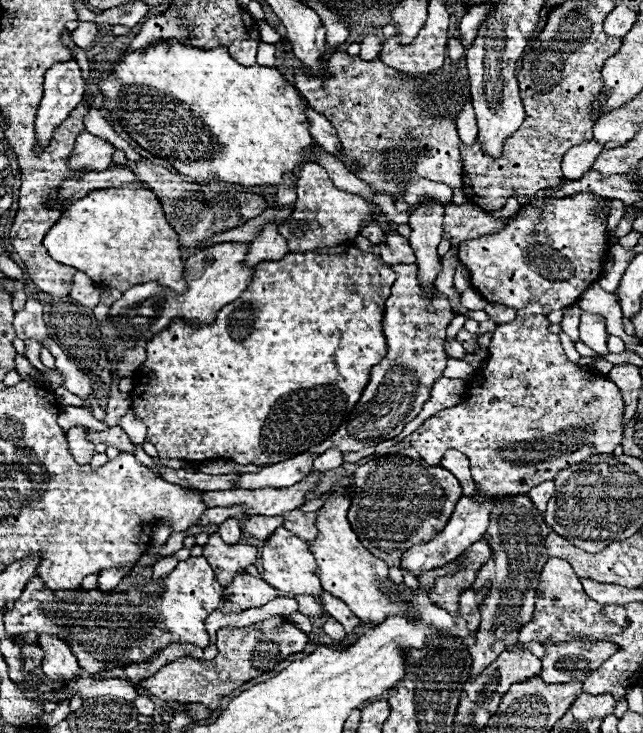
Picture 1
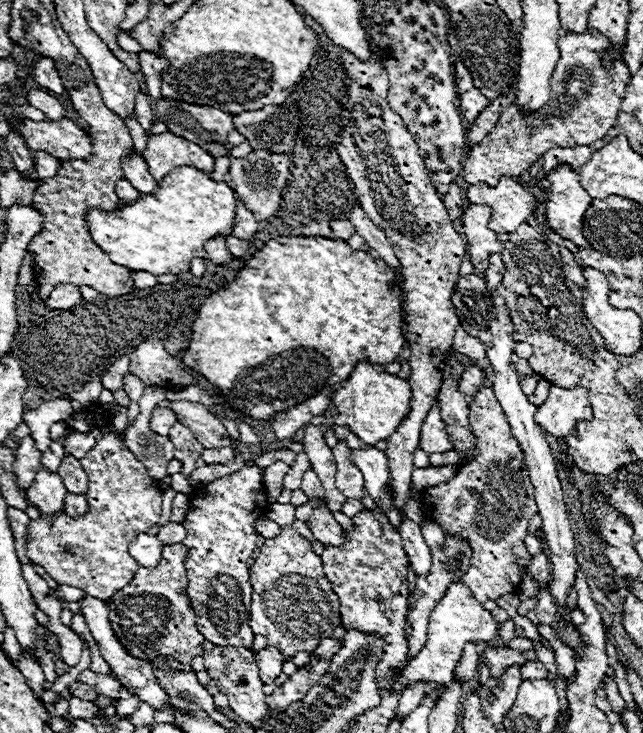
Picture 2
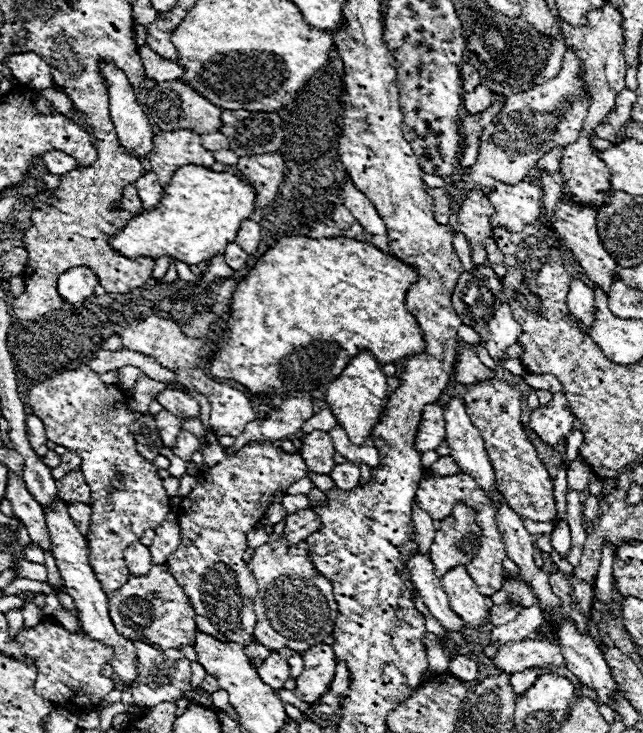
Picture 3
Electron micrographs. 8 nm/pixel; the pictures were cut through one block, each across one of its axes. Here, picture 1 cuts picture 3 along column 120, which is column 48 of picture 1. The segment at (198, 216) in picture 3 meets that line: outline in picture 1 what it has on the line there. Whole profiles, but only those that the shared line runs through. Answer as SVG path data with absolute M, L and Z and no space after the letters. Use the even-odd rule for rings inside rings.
M144 186L100 188L88 192L82 200L70 202L42 244L56 262L84 272L90 280L106 288L124 292L136 284L160 282L174 292L188 290L178 234L168 226L154 192Z

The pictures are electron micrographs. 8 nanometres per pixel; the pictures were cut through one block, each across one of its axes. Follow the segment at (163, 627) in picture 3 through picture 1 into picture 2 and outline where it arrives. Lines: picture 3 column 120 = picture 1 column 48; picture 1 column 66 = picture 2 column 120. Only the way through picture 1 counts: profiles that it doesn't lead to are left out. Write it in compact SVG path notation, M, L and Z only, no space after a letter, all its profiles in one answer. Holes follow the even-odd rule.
M184 544L164 546L162 558L156 568L136 570L136 578L124 590L116 592L108 600L108 616L114 634L120 644L140 660L154 660L158 656L174 656L184 672L192 670L192 658L202 656L204 636L196 626L196 612L192 610L188 598L188 578L186 578L186 560L188 548Z

